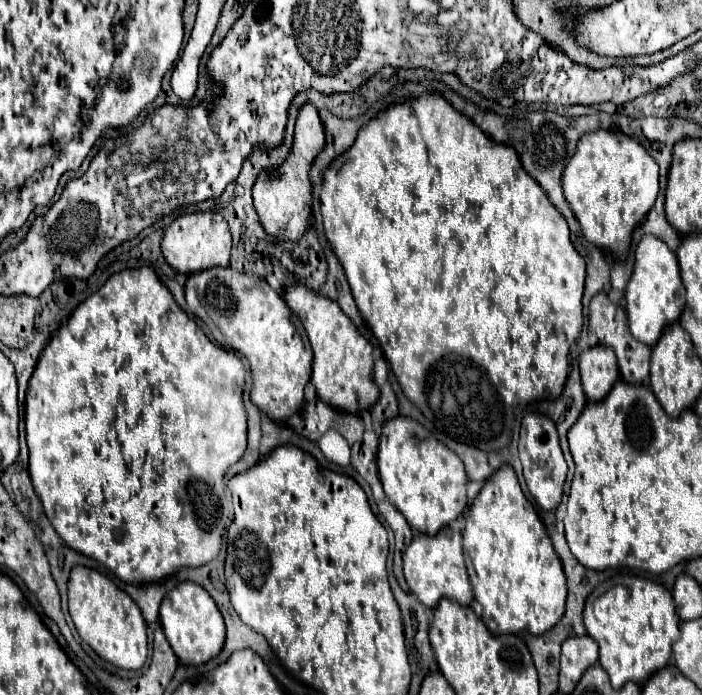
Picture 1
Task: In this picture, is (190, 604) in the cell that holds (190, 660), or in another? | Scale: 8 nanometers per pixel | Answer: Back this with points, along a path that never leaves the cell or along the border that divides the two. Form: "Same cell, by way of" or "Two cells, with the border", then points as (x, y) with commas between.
Same cell, by way of (186, 643)

